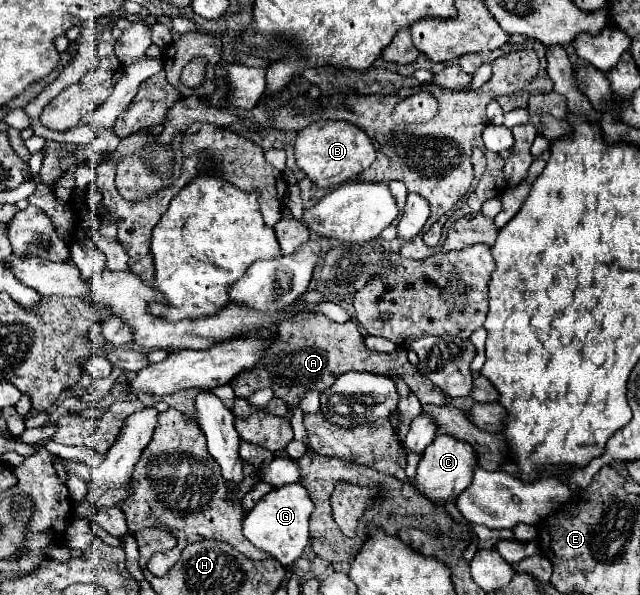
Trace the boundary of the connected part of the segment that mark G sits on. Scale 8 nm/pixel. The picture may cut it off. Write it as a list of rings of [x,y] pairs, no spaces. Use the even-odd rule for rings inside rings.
[[[302,485],[278,487],[278,489],[270,491],[268,495],[264,495],[248,511],[248,515],[244,517],[244,523],[242,523],[244,537],[252,545],[262,549],[270,557],[274,557],[278,563],[288,567],[302,555],[304,547],[310,543],[308,519],[312,515],[312,509],[314,509],[314,505],[312,505],[312,501],[310,501],[310,497]]]

